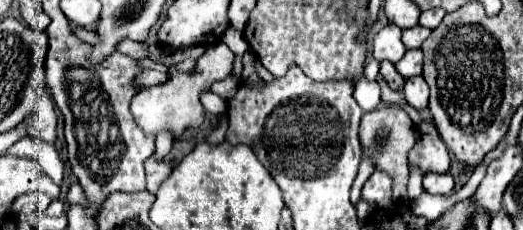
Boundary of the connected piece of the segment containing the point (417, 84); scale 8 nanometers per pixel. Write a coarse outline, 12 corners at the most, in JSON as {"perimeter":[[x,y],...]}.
{"perimeter":[[421,75],[409,77],[405,101],[417,111],[427,109],[429,85]]}

